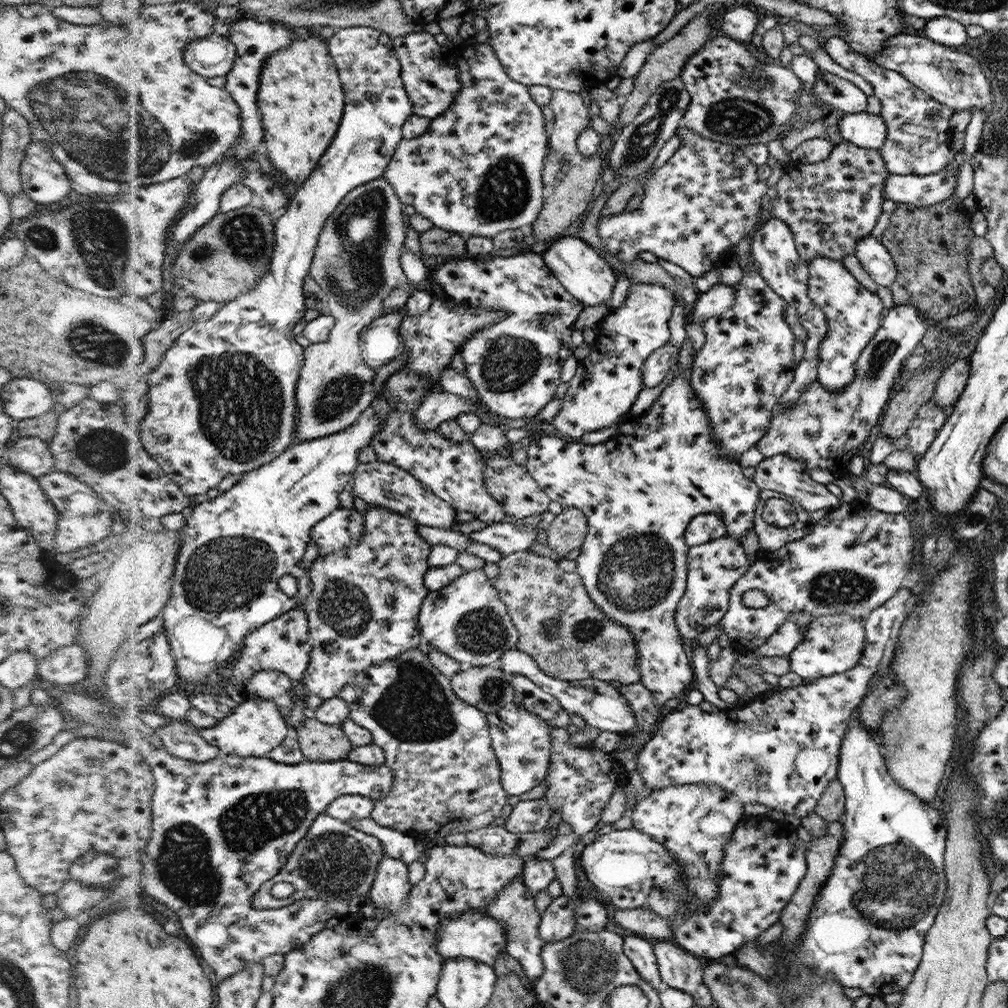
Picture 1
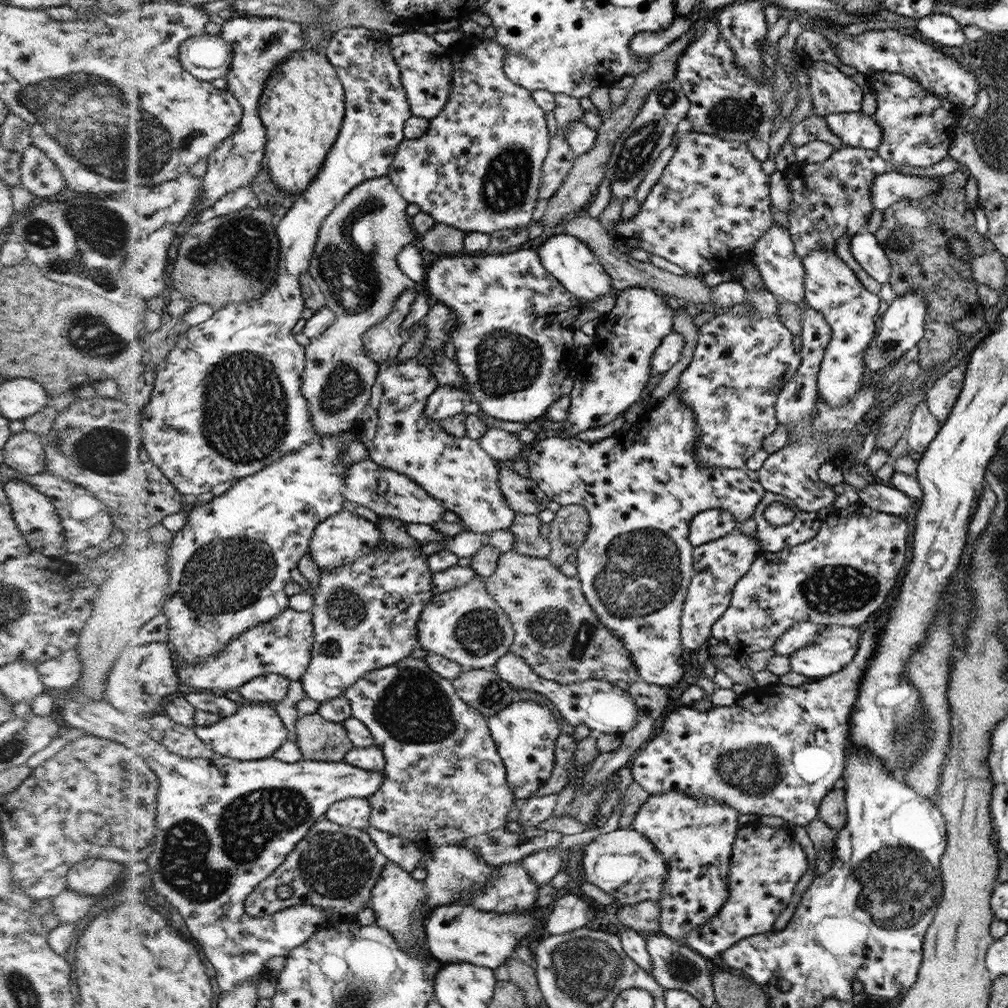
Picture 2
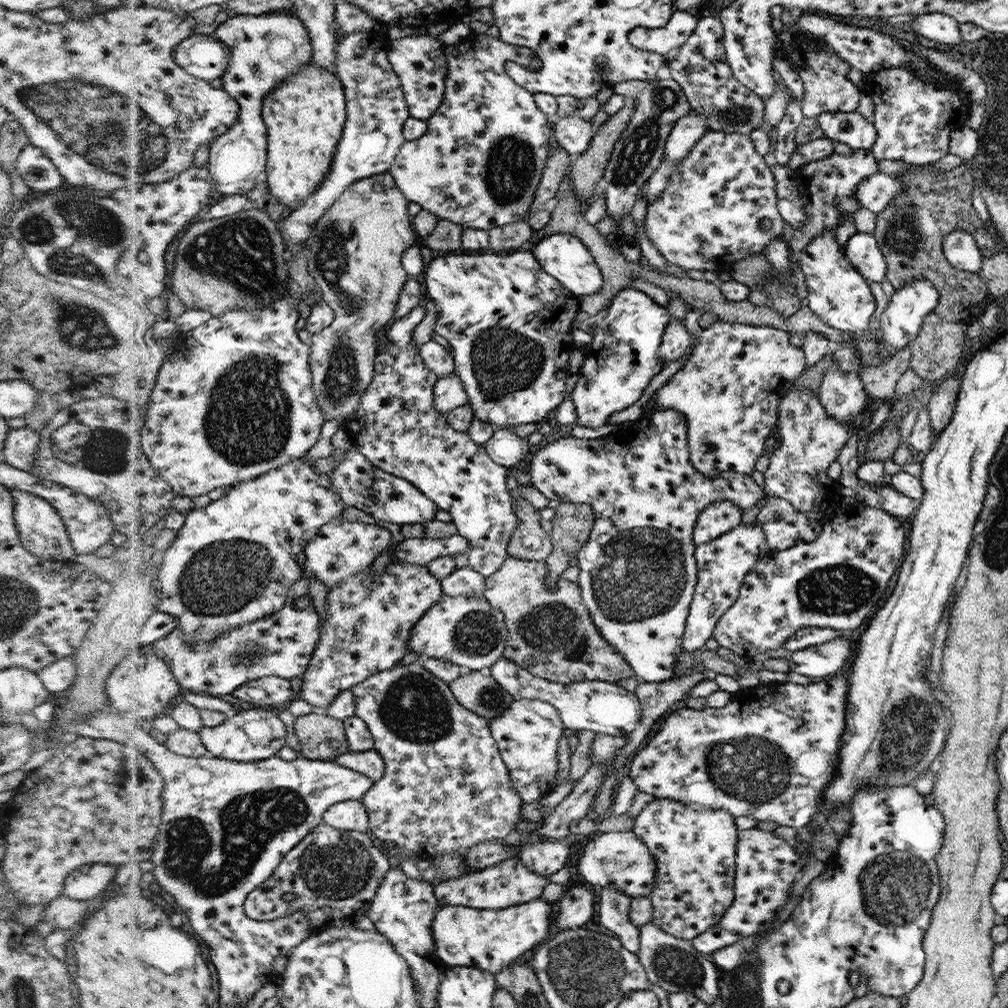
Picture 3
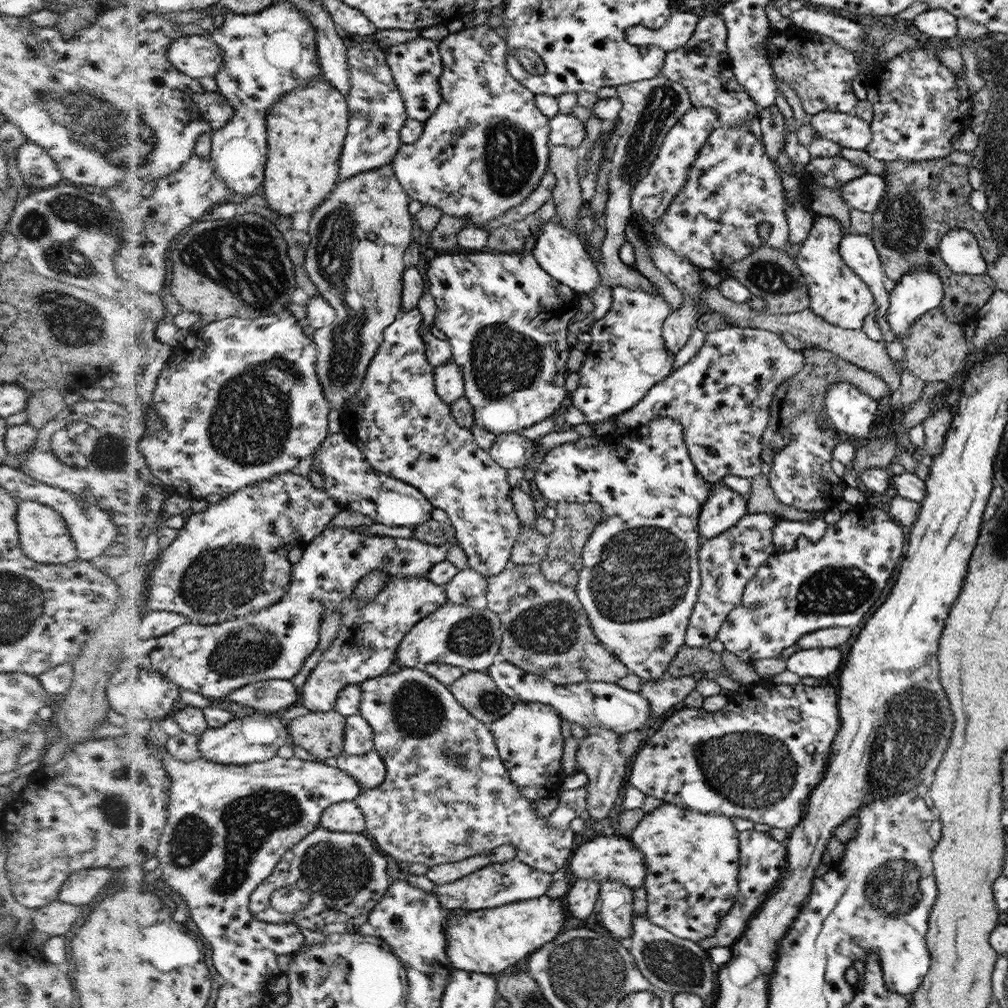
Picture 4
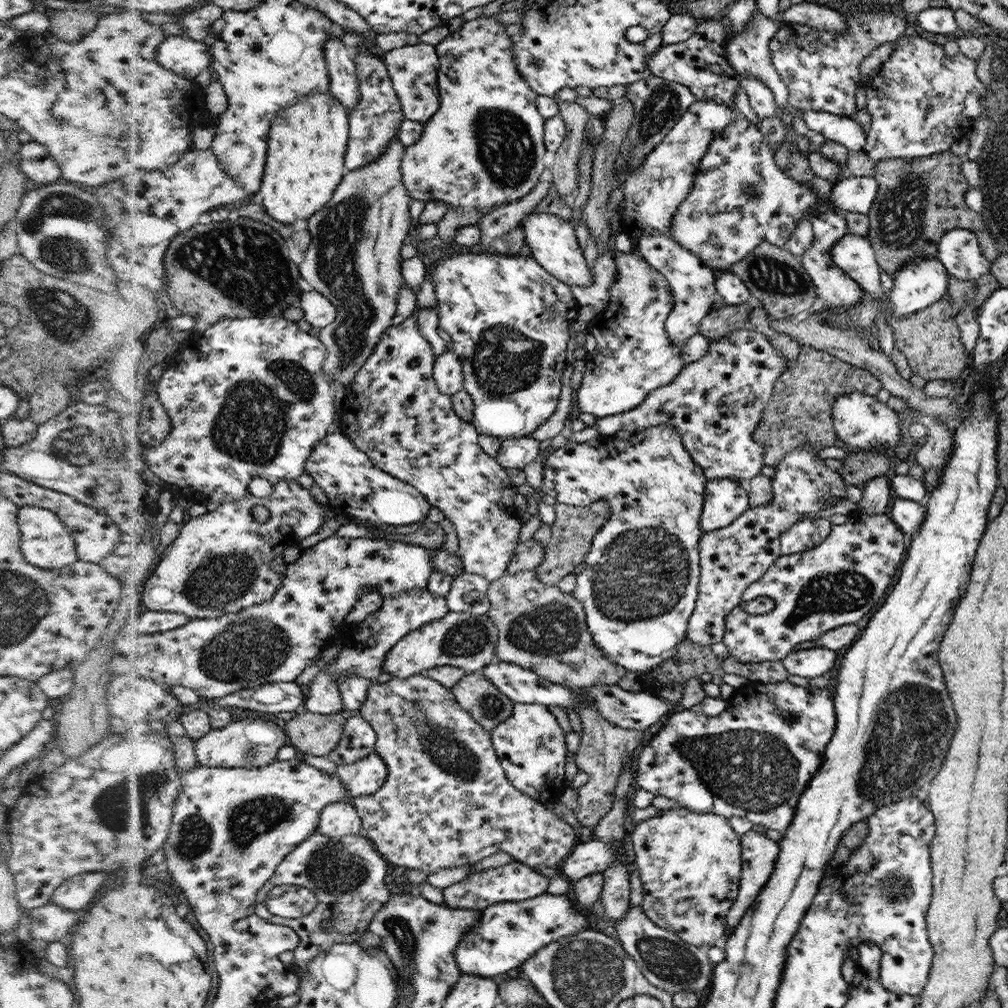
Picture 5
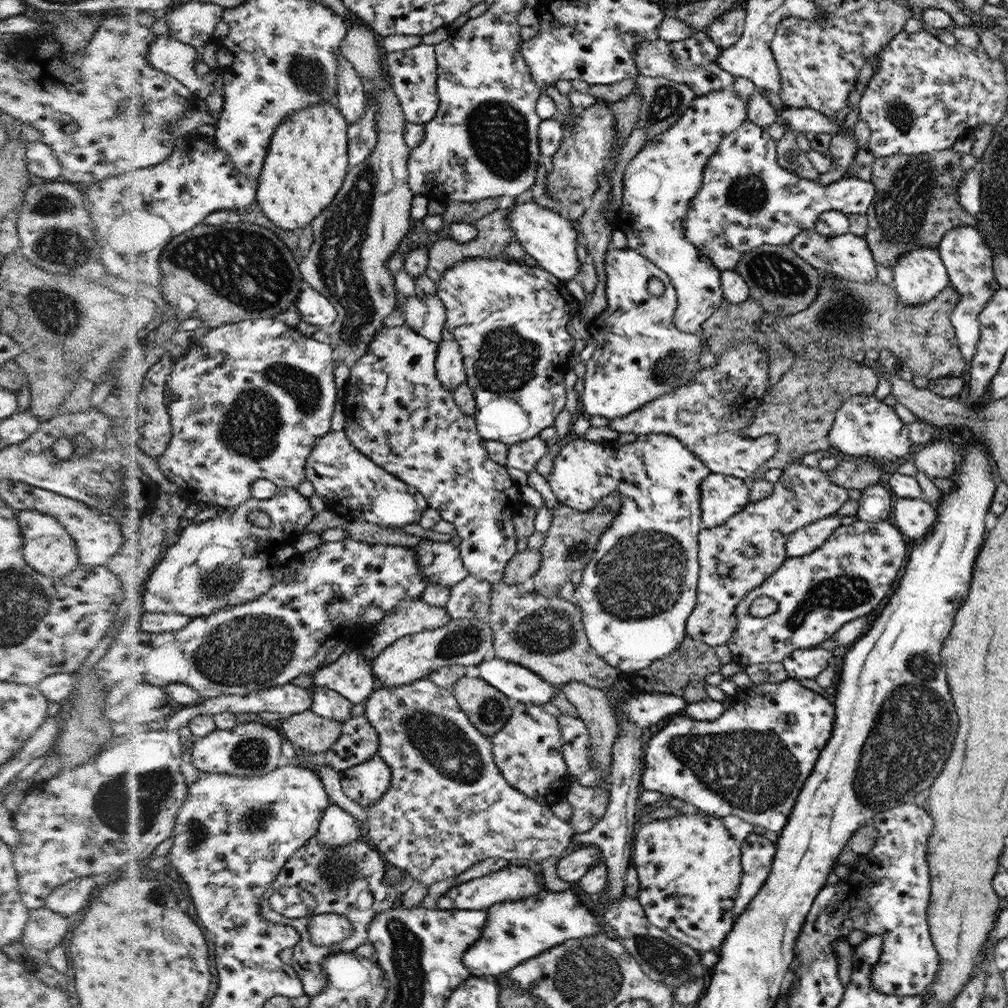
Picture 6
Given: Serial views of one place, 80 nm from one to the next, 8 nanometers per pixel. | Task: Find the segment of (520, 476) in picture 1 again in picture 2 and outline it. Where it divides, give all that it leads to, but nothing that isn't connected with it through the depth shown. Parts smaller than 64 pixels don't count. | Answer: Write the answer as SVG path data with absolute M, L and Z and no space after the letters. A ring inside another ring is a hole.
M511 463L499 464L499 485L507 503L516 511L516 514L537 515L546 510L550 499L542 492L530 478L523 478L514 472Z

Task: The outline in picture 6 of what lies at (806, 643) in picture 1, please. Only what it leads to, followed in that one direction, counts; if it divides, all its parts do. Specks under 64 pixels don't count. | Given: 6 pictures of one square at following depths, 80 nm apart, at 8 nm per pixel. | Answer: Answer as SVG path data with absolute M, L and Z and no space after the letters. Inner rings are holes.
M823 648L800 649L783 660L789 679L815 679L833 659L832 650Z

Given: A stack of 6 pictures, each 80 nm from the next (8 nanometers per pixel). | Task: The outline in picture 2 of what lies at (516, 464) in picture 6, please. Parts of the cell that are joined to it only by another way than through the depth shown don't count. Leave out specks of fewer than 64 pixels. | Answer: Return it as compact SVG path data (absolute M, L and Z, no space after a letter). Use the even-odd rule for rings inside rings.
M488 428L486 435L478 439L478 442L496 462L511 463L524 455L528 448L516 435L498 428Z

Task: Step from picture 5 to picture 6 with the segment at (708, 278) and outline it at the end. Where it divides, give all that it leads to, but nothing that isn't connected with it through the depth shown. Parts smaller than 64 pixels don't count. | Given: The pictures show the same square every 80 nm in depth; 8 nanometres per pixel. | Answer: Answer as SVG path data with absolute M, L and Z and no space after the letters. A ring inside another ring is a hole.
M732 87L723 88L720 91L711 92L711 94L696 97L690 106L686 109L686 112L669 128L662 131L661 135L658 135L655 139L649 140L640 151L630 160L626 170L623 174L623 191L622 191L622 206L617 210L614 218L615 229L623 232L627 238L627 248L635 250L643 254L648 260L651 260L655 265L659 266L670 277L672 284L676 287L677 294L677 309L675 312L675 325L684 332L695 333L703 328L703 324L715 314L716 311L725 303L724 291L722 287L722 272L716 268L715 264L706 256L699 248L696 248L695 244L687 239L687 234L684 230L683 220L687 215L688 207L691 205L692 200L698 195L700 188L703 187L703 172L704 167L707 166L707 162L718 151L720 143L723 142L724 136L734 132L737 128L740 128L747 118L749 100L742 100Z

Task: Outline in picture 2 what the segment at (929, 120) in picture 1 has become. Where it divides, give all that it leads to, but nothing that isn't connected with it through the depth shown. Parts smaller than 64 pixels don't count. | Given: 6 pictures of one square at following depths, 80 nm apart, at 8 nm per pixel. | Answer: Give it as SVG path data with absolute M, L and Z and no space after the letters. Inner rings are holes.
M872 72L870 74L877 102L875 121L882 129L882 140L876 152L895 170L894 164L908 164L926 168L949 155L950 136L954 134L956 120L964 108L952 101L928 92L911 77L899 72Z

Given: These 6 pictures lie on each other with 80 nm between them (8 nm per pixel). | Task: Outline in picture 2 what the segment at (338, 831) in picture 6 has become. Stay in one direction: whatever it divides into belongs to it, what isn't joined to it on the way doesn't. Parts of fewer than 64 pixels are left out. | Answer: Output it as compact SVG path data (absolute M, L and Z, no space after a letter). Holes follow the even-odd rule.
M369 798L341 800L333 804L327 812L327 817L336 824L356 827L365 831L371 826L372 815L373 808Z

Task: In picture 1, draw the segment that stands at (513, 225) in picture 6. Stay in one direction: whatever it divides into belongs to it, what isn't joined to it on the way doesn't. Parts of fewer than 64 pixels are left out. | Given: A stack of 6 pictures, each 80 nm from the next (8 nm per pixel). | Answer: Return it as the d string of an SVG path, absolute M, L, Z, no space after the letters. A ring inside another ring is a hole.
M565 235L554 239L541 254L551 272L563 283L564 288L586 307L604 305L611 300L615 284L618 282L612 267L596 250L588 246L580 237Z

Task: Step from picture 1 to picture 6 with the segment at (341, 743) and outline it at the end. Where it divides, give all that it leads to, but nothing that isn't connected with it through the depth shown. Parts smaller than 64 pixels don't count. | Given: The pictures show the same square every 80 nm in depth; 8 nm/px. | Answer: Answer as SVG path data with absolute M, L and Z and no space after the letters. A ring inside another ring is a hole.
M312 709L285 717L284 736L307 753L330 751L343 735L345 723L322 716Z

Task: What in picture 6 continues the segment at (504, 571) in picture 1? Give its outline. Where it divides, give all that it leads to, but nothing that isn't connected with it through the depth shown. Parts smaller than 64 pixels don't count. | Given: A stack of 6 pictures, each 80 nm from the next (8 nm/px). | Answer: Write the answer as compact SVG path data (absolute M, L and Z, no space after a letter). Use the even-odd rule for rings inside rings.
M500 581L492 586L491 612L487 621L494 630L495 656L511 663L520 663L520 666L532 670L550 685L562 686L574 680L592 688L607 689L622 678L622 670L600 657L587 639L583 613L575 602L564 600L560 596L540 596L527 583L506 584Z

